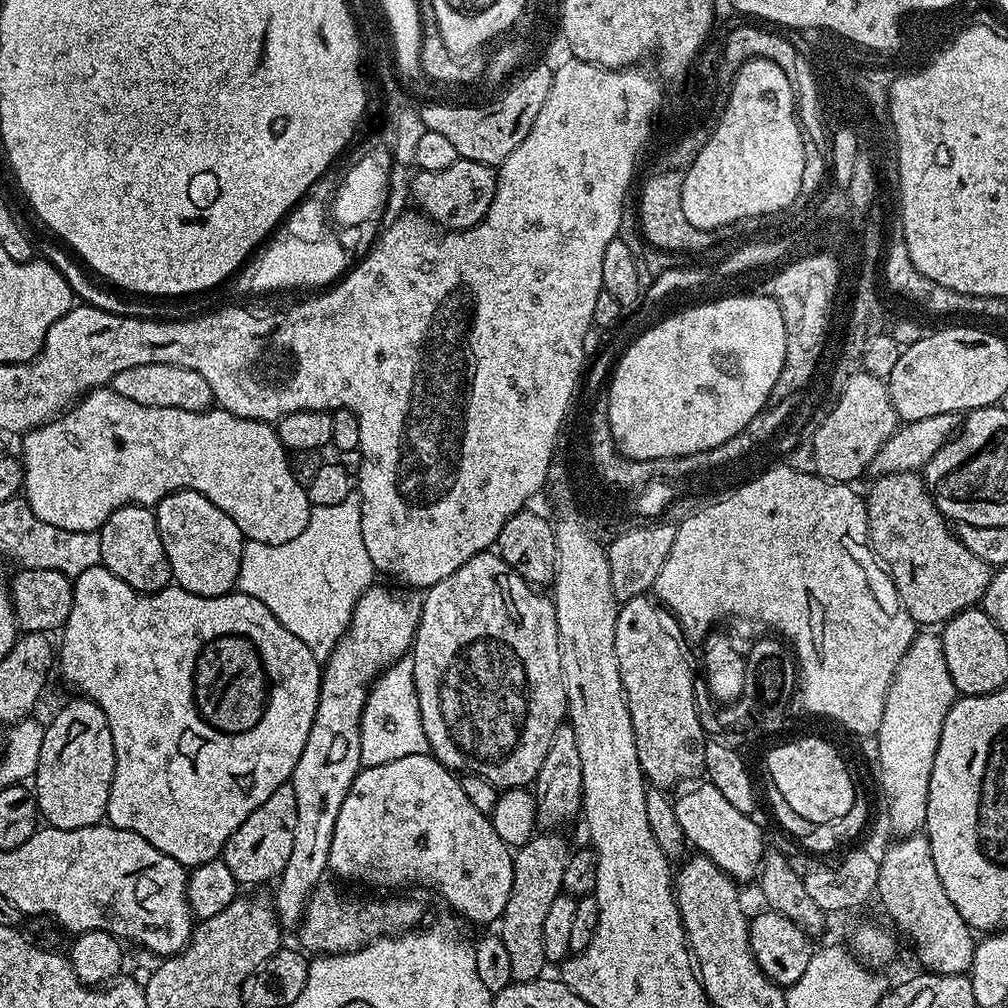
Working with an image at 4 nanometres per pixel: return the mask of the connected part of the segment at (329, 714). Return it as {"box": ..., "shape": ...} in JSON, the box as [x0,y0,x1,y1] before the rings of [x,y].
{"box":[274,586,422,930],"shape":[[[373,586],[367,588],[359,598],[356,600],[356,605],[352,611],[352,620],[348,623],[347,630],[344,631],[340,641],[334,646],[334,650],[328,655],[328,659],[323,661],[322,671],[320,674],[320,697],[318,698],[318,710],[314,714],[314,726],[310,726],[310,738],[306,738],[306,746],[302,746],[302,758],[298,758],[298,766],[294,766],[292,771],[292,779],[290,781],[292,789],[294,790],[294,798],[298,798],[298,822],[294,829],[294,846],[290,849],[290,858],[288,865],[286,865],[275,881],[276,896],[274,895],[274,907],[276,910],[276,919],[281,929],[288,930],[288,928],[295,929],[299,925],[300,920],[304,916],[304,908],[308,905],[308,896],[319,885],[328,872],[328,859],[330,858],[330,842],[334,838],[334,822],[338,822],[338,810],[342,810],[342,802],[346,802],[346,794],[350,790],[350,786],[354,782],[354,778],[361,770],[360,763],[360,715],[366,706],[366,698],[368,697],[368,689],[371,688],[373,680],[384,671],[385,668],[391,668],[397,660],[405,659],[409,655],[412,639],[416,636],[416,627],[420,621],[420,606],[422,603],[421,597],[416,594],[408,594],[403,600],[396,592],[391,592],[388,588],[379,588]]]}

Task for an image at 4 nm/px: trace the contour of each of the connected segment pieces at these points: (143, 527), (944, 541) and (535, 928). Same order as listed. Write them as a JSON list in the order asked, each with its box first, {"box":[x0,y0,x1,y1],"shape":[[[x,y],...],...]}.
[{"box":[98,504,173,592],"shape":[[[127,504],[110,518],[98,530],[101,540],[100,563],[110,569],[115,576],[122,578],[126,586],[139,592],[157,592],[173,583],[170,562],[158,534],[158,522],[155,511],[143,504]]]},{"box":[866,472,994,626],"shape":[[[899,472],[877,477],[871,482],[872,489],[866,492],[868,539],[873,552],[891,576],[902,606],[910,614],[912,621],[917,626],[940,626],[962,610],[977,607],[990,586],[994,569],[982,562],[982,558],[970,554],[966,546],[962,546],[949,521],[932,501],[932,493],[928,491],[923,475],[916,472]]]},{"box":[498,830,570,984],"shape":[[[544,830],[515,849],[512,865],[514,882],[510,886],[510,898],[506,898],[506,910],[498,921],[498,934],[506,946],[510,958],[510,974],[517,984],[539,980],[545,975],[544,951],[542,950],[542,926],[554,898],[562,894],[562,870],[570,855],[570,847],[557,833]]]}]

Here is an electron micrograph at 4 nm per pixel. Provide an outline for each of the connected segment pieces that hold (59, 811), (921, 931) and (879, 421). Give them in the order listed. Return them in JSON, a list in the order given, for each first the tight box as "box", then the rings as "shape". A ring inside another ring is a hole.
[{"box":[34,698,114,830],"shape":[[[87,698],[72,700],[52,721],[47,721],[42,738],[42,750],[38,754],[38,766],[34,777],[34,795],[39,815],[49,825],[62,830],[78,830],[101,823],[108,811],[108,799],[114,778],[114,738],[110,734],[110,722],[94,701]]]},{"box":[875,834,978,975],"shape":[[[913,834],[895,842],[885,856],[879,857],[875,895],[878,900],[880,896],[885,914],[896,923],[895,931],[916,947],[921,969],[938,975],[967,973],[972,967],[978,940],[962,914],[954,910],[954,902],[946,898],[946,890],[942,890],[942,878],[938,878],[927,835]]]},{"box":[816,372,898,484],"shape":[[[870,372],[855,375],[816,439],[816,460],[825,480],[835,480],[838,484],[856,482],[863,472],[871,469],[874,454],[896,433],[897,427],[898,417],[890,402],[887,383]]]}]

